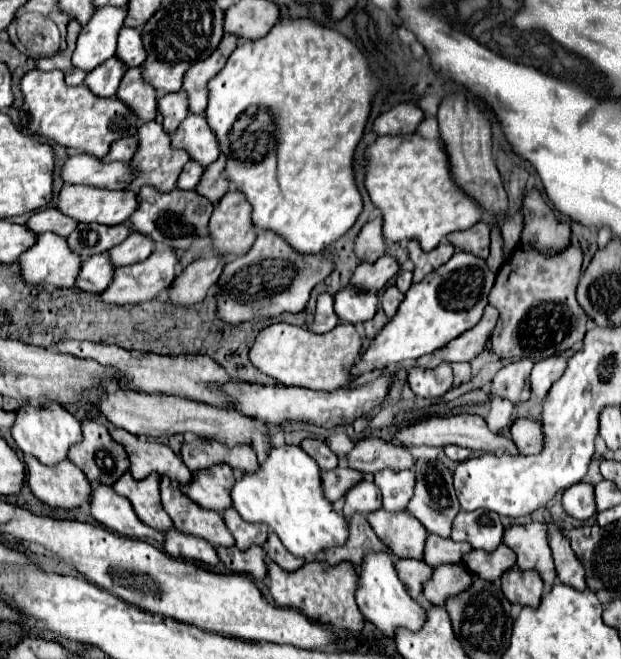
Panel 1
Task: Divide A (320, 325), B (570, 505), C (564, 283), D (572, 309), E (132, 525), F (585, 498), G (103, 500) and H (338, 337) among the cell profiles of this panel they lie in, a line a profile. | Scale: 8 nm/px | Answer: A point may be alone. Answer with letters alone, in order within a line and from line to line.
A
B F
C D
E G
H

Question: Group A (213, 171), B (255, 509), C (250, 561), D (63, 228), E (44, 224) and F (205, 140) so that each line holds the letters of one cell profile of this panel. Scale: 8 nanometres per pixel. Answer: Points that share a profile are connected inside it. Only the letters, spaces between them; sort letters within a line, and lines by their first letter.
A
B
C
D E
F

